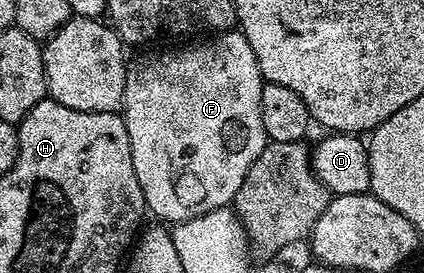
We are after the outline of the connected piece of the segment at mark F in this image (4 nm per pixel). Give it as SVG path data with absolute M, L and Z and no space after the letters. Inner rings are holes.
M241 30L223 31L221 35L206 37L195 43L198 43L195 47L166 51L163 55L152 56L151 59L138 59L135 63L133 60L126 68L126 88L122 101L128 137L132 145L132 165L136 169L136 177L140 181L140 189L144 193L149 214L167 219L162 221L170 225L186 223L189 219L229 208L236 193L242 188L248 169L258 160L268 142L264 133L264 121L260 121L260 93L264 80L260 73L260 65L256 65L256 53L252 53L252 45L248 45Z

